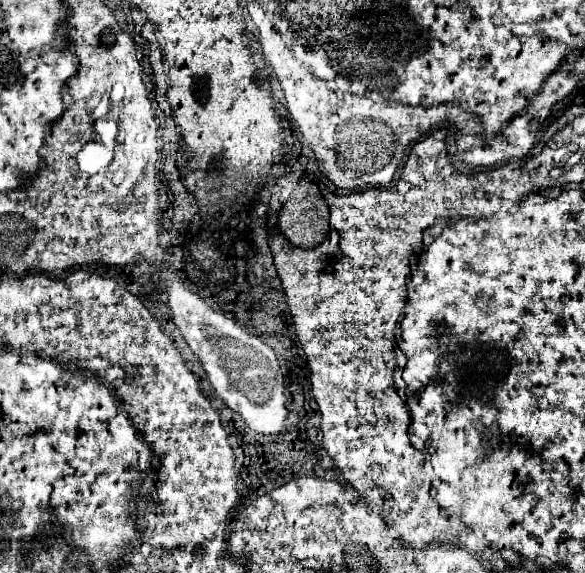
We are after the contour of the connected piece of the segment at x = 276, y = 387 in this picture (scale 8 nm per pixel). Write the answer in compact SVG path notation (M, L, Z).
M172 273L168 279L174 323L204 365L208 381L212 383L216 395L222 397L222 401L236 415L240 415L252 431L278 439L284 433L288 407L284 395L284 375L276 353L258 337L252 337L244 329L240 329L232 319L216 313L202 301L202 297L190 293L188 287L184 287L184 283Z

